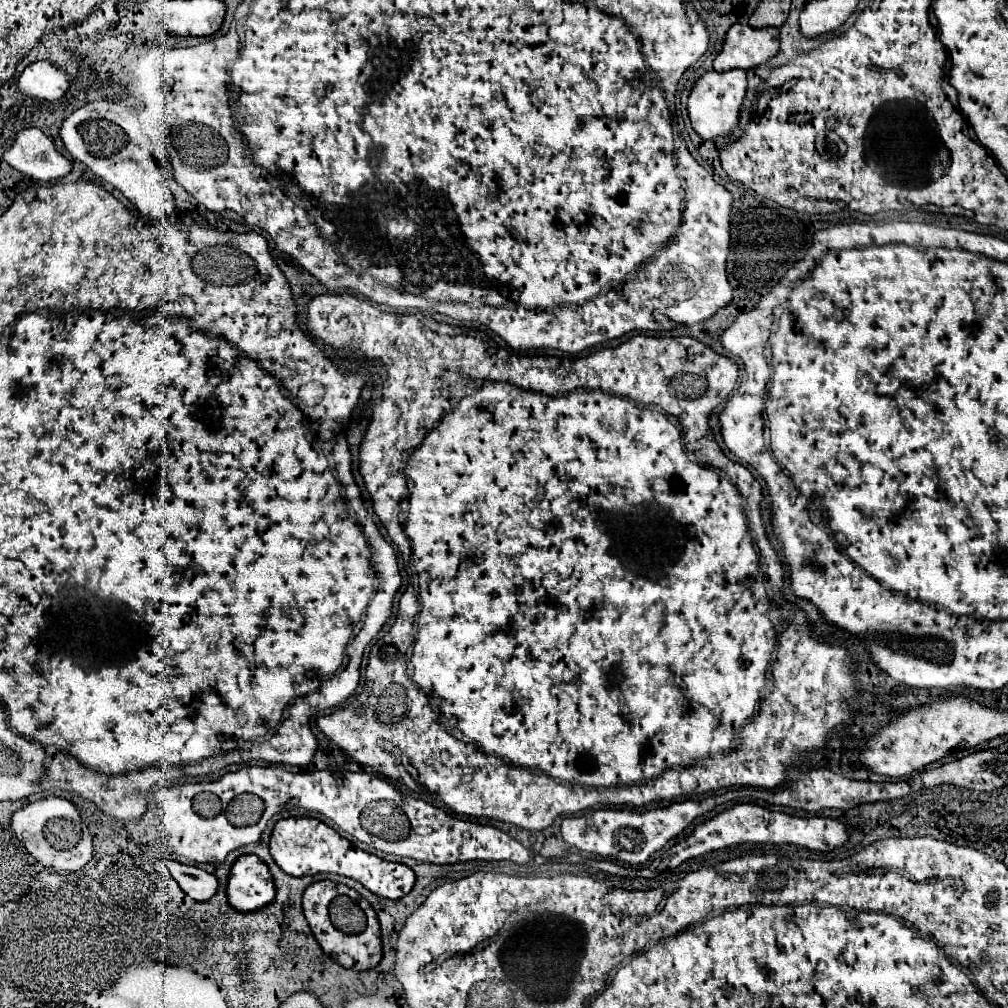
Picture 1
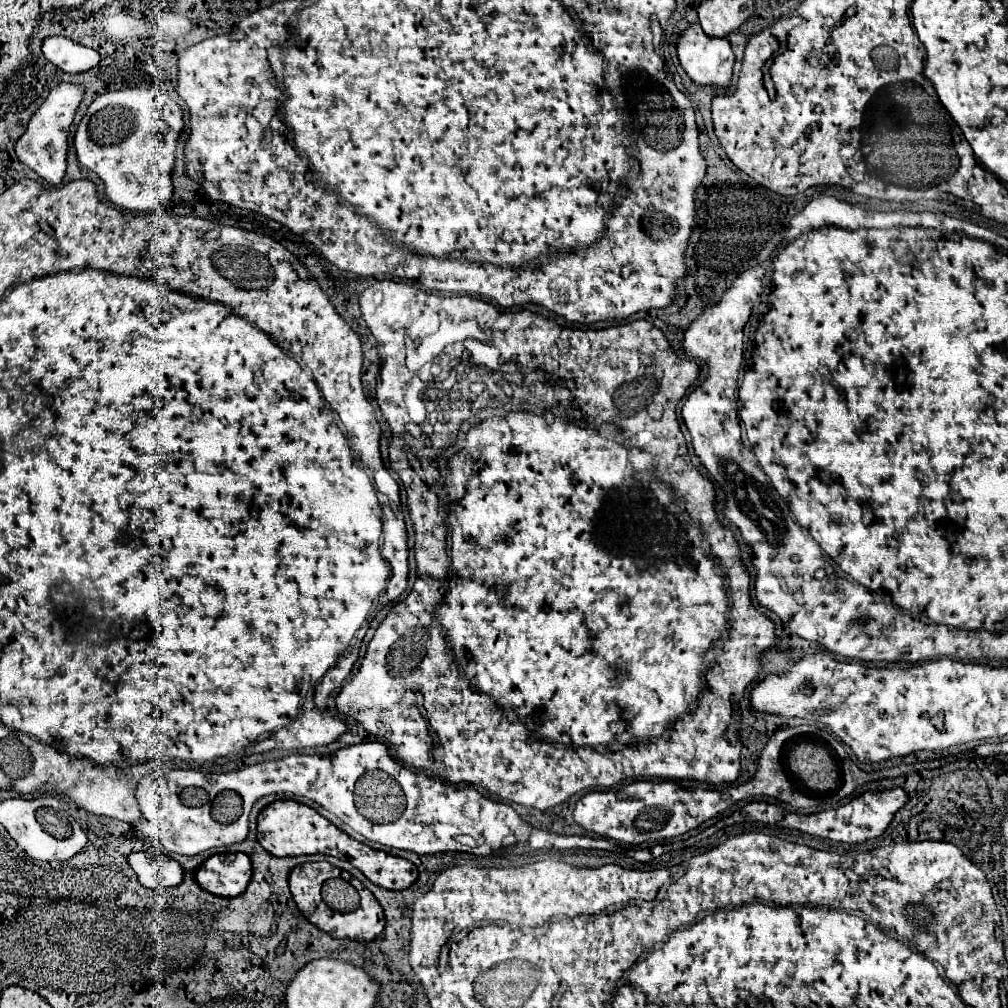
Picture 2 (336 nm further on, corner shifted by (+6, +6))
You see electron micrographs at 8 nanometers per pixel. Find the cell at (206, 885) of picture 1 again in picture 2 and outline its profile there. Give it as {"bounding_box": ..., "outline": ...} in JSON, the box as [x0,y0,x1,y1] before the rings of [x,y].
{"bounding_box":[127,851,183,889],"outline":[[[139,851],[139,853],[131,853],[127,861],[137,873],[143,887],[167,889],[167,887],[177,887],[183,883],[183,867],[175,859]]]}

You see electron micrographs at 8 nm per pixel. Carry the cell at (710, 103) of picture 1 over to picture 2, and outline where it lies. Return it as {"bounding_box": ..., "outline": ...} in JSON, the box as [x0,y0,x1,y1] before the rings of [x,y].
{"bounding_box":[677,25,735,87],"outline":[[[691,25],[677,41],[677,57],[693,83],[729,87],[735,63],[729,39],[711,39],[699,25]]]}

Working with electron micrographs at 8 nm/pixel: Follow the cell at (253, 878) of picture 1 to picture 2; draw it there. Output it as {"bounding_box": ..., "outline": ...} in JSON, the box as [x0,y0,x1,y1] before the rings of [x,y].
{"bounding_box":[195,853,253,897],"outline":[[[219,853],[209,857],[195,873],[197,883],[219,897],[237,897],[249,885],[253,867],[245,853]]]}

